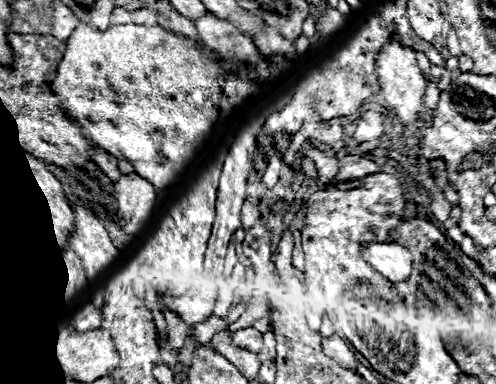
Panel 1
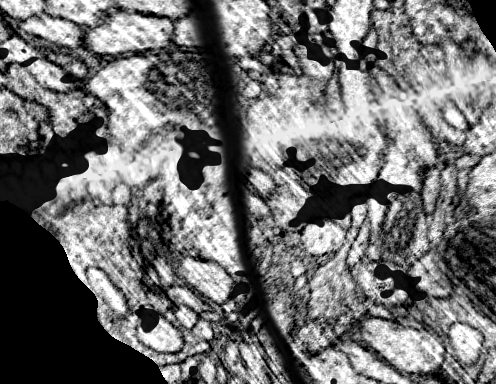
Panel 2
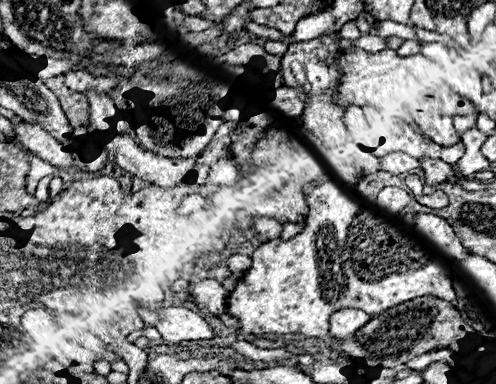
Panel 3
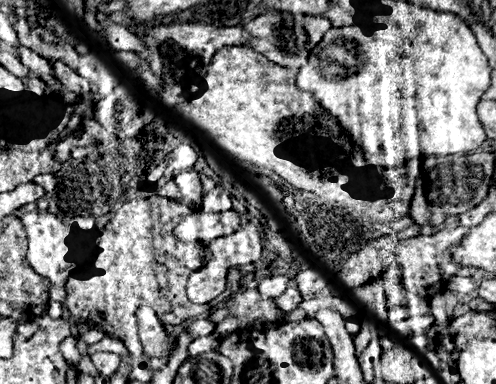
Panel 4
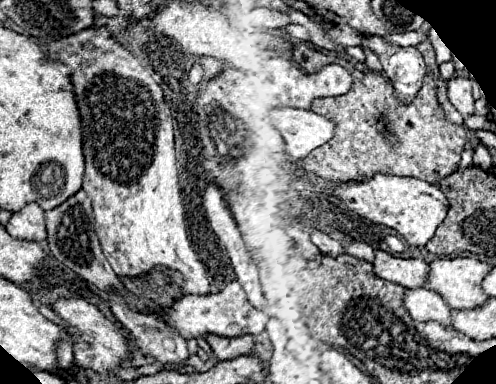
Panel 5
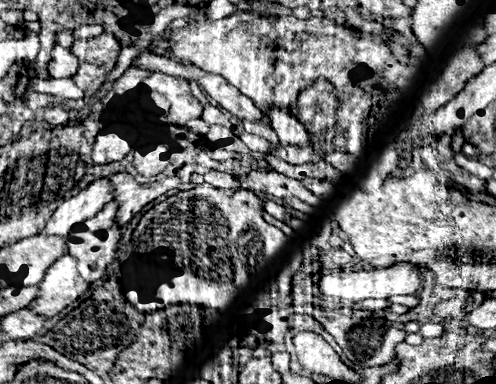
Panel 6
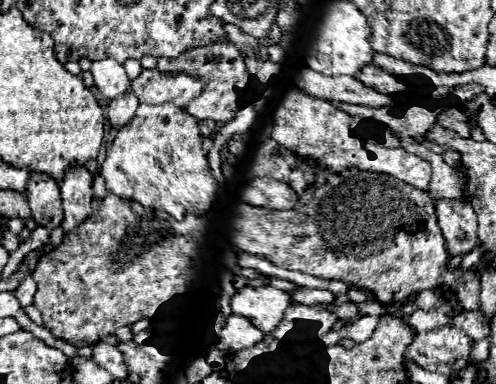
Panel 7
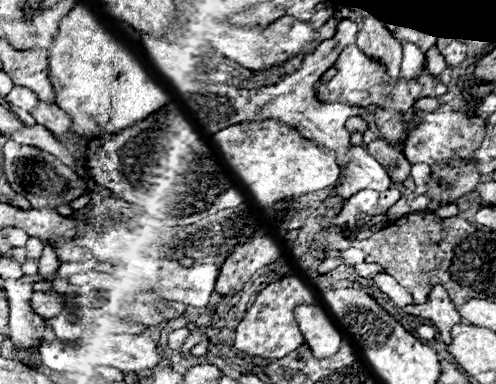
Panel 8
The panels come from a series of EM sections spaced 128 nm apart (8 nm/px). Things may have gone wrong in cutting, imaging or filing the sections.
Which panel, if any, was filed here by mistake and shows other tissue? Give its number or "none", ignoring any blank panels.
7

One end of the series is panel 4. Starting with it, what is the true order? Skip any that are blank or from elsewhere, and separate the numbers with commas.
4, 5, 8, 1, 6, 3, 2

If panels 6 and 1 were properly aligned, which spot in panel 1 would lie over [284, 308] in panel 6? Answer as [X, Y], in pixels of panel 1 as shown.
[441, 170]

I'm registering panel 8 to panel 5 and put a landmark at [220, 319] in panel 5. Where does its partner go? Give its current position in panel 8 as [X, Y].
[354, 169]

